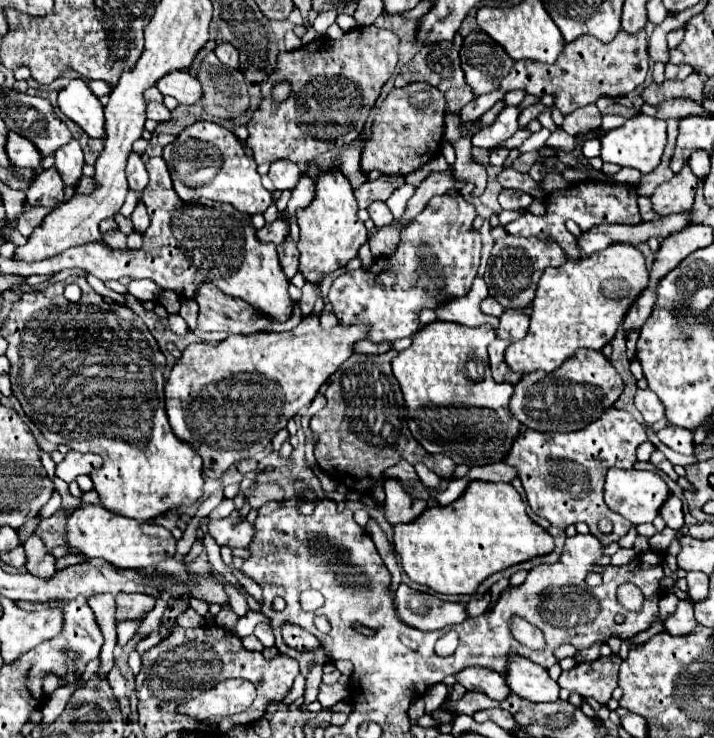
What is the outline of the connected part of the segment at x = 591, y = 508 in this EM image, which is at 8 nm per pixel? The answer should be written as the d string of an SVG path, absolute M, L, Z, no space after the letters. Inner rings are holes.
M610 407L602 413L602 417L576 433L540 433L520 427L518 439L514 439L514 445L504 457L504 463L518 471L528 503L538 517L548 519L558 529L566 529L584 521L590 527L590 533L594 533L594 537L598 537L606 547L624 537L632 527L628 519L616 515L604 505L602 489L606 471L610 467L632 469L638 461L636 449L644 441L644 427L628 411ZM602 515L614 523L612 535L602 535L598 531L598 521Z

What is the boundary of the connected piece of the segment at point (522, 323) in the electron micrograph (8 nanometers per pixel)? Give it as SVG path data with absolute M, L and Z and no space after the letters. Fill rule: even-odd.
M506 309L504 315L500 317L500 327L496 329L496 335L500 339L508 339L510 343L520 341L528 333L528 315L526 311L514 311Z

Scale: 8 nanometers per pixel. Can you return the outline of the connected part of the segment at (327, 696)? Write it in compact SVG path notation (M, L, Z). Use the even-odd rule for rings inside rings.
M334 683L334 685L320 685L320 693L318 693L318 701L322 703L322 707L332 707L336 703L340 703L342 699L346 699L350 695L348 691L348 685L340 685L340 683Z

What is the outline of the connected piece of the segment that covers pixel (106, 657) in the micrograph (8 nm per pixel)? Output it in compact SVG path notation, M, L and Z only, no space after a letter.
M98 595L98 597L90 597L88 605L94 611L96 621L100 625L100 631L104 635L104 647L102 647L102 653L100 653L102 665L100 665L98 673L102 677L106 677L108 671L114 667L114 655L112 653L116 649L116 619L114 619L116 601L110 595Z

